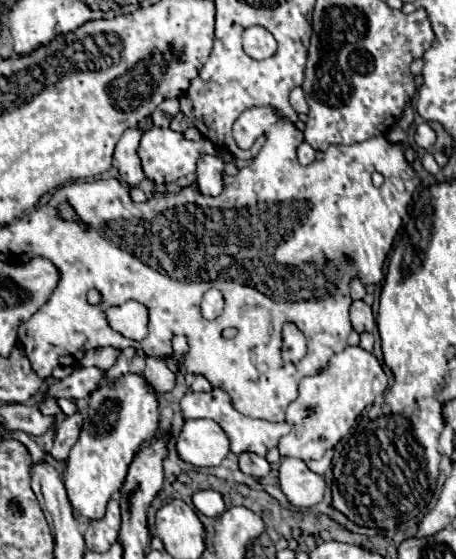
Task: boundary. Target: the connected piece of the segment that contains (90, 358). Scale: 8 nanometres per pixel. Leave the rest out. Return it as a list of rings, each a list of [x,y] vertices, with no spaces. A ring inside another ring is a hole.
[[[103,347],[103,349],[91,349],[85,353],[85,357],[79,361],[81,367],[97,367],[101,371],[107,371],[109,367],[113,367],[113,363],[117,361],[119,351],[113,347]]]

